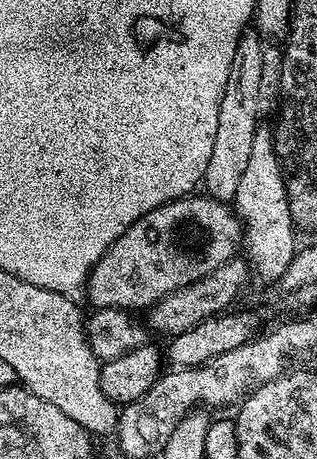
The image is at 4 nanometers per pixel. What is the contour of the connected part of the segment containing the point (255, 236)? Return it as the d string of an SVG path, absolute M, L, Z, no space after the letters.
M259 125L251 143L251 152L247 157L246 170L239 179L238 190L231 205L238 218L243 222L243 253L248 264L269 283L287 271L295 252L293 245L293 216L286 193L286 178L283 167L274 150L273 132L270 126Z

